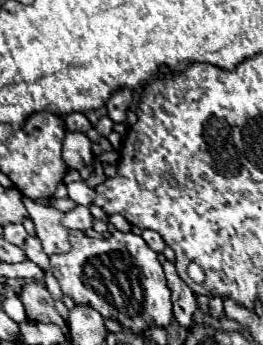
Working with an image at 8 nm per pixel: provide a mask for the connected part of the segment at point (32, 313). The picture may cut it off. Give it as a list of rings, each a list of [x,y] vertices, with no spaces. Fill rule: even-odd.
[[[29,283],[29,285],[25,285],[21,289],[19,297],[21,297],[23,305],[25,305],[25,311],[27,311],[27,319],[29,321],[53,323],[53,325],[59,325],[59,327],[65,325],[63,317],[55,311],[53,297],[47,291],[47,287],[37,285],[37,283]]]

